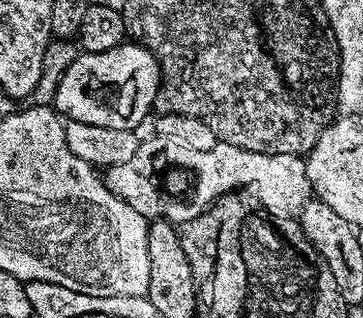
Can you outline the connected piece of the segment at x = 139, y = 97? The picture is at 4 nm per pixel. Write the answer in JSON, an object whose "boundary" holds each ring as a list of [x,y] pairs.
{"boundary":[[[124,43],[113,47],[113,51],[80,52],[79,58],[67,68],[65,75],[61,75],[53,105],[67,121],[80,121],[97,124],[100,127],[125,128],[135,131],[139,129],[138,125],[147,116],[148,118],[152,116],[155,101],[159,98],[160,84],[159,60],[152,55],[151,50],[142,43],[136,43],[136,45]]]}

